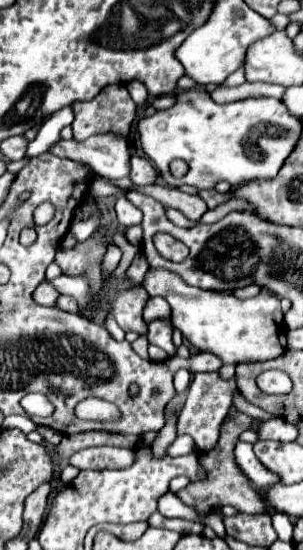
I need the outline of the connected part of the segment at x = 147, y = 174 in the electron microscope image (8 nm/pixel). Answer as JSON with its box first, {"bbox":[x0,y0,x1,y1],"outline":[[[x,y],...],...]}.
{"bbox":[130,154,156,186],"outline":[[[134,154],[134,156],[130,158],[130,180],[134,182],[134,186],[154,184],[156,174],[154,174],[154,168],[152,168],[150,160]]]}

